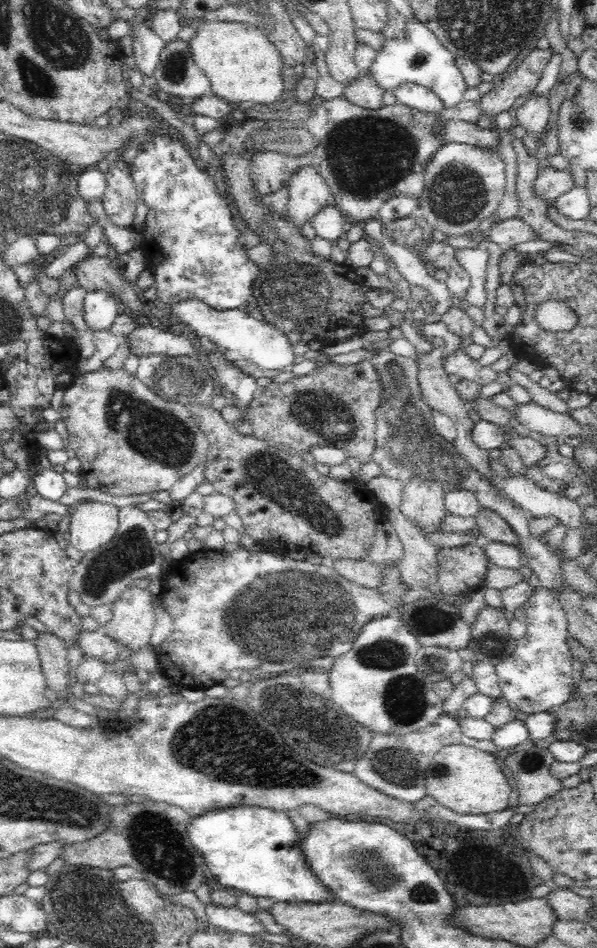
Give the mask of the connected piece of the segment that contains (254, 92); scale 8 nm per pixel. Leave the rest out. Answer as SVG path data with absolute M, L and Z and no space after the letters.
M200 22L197 32L189 40L188 46L196 64L200 65L201 70L208 76L211 94L226 99L237 109L242 105L271 106L289 94L286 90L286 83L282 79L283 62L278 49L259 28L252 26L252 24L244 22Z

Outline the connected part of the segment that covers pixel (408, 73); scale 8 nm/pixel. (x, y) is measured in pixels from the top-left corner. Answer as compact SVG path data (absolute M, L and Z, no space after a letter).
M408 22L404 38L386 40L382 50L378 50L370 70L374 74L373 82L381 90L396 90L414 83L433 90L445 108L454 108L456 104L465 102L462 95L466 90L466 82L454 62L453 52L446 50L440 39L422 22Z

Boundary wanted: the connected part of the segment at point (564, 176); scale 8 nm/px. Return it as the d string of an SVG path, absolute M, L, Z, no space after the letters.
M547 165L546 168L539 169L536 180L532 182L532 189L536 196L546 202L555 201L574 185L574 177L568 168L558 170Z

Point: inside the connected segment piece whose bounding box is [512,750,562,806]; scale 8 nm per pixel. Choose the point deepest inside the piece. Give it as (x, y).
(533, 787)

